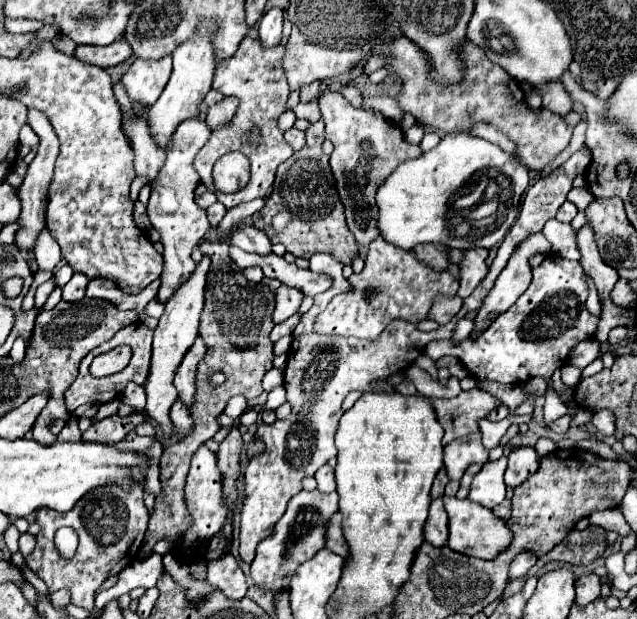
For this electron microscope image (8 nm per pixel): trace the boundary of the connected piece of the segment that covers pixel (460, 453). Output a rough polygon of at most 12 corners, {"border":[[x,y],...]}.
{"border":[[481,432],[445,446],[445,468],[461,480],[471,464],[485,464]]}

